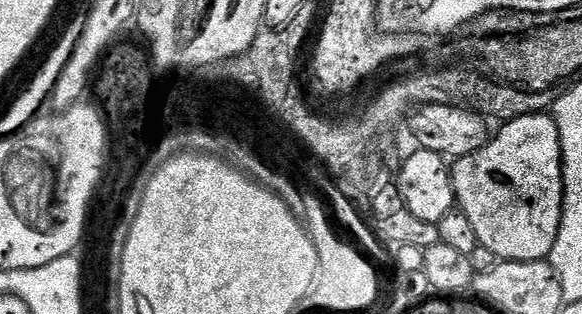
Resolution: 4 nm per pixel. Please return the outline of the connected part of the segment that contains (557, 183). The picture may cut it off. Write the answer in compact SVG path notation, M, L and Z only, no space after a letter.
M547 112L508 120L487 145L450 165L457 207L477 230L480 245L504 260L546 260L563 217L563 155L554 115Z

